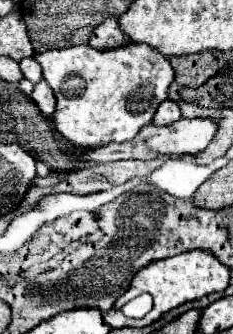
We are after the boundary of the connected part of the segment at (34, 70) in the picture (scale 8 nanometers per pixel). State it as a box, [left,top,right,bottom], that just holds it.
[19,58,41,84]

